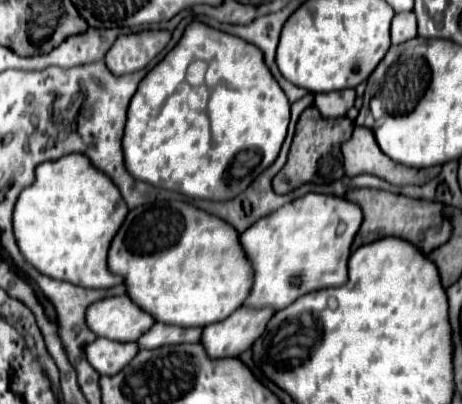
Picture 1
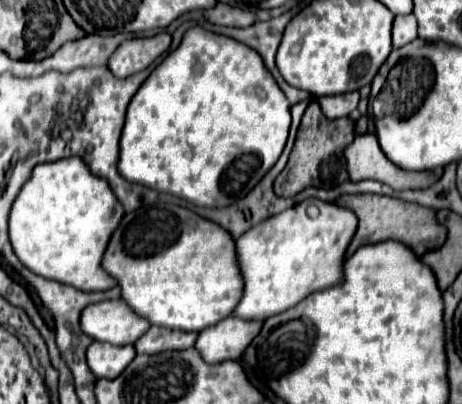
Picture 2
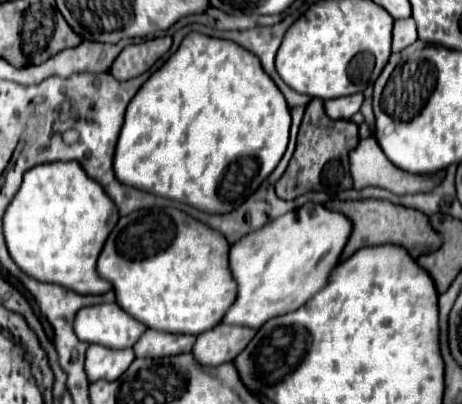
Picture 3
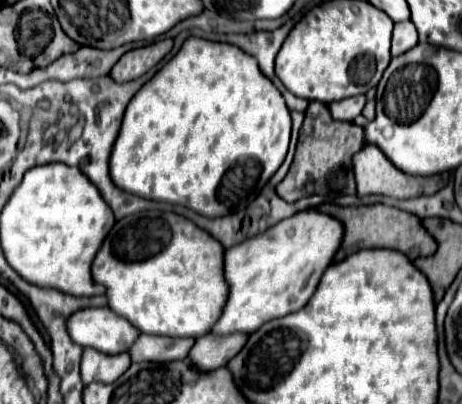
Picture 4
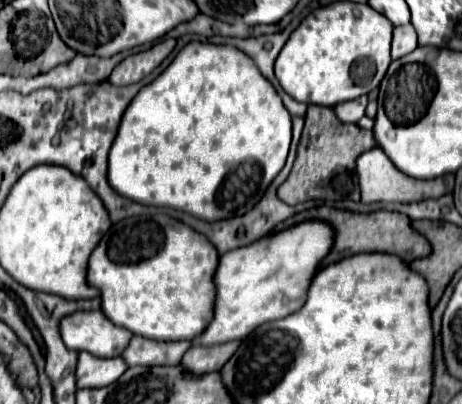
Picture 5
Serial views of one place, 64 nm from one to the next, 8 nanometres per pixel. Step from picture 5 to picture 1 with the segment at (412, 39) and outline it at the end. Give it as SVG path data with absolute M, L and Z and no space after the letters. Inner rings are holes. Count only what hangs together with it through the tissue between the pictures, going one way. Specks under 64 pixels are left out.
M414 12L396 14L392 20L392 44L402 44L416 38L416 16Z

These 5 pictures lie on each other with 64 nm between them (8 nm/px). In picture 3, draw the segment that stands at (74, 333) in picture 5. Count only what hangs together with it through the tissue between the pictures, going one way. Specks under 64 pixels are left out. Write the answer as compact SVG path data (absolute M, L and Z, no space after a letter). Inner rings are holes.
M116 304L86 306L78 310L74 318L74 332L78 340L88 344L100 344L112 350L132 348L146 328L140 328L126 312L120 312Z

